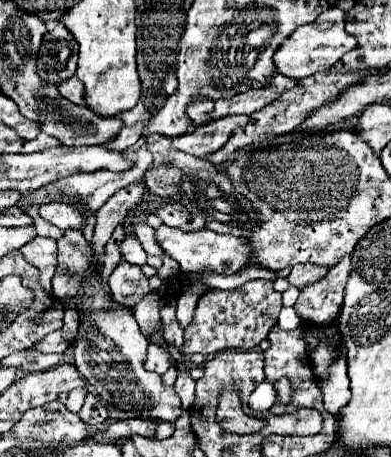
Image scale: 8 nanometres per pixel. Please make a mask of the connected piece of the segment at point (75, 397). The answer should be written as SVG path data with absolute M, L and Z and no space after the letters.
M81 387L81 389L73 389L73 391L69 393L69 399L65 401L65 407L67 407L69 411L77 413L77 411L81 409L81 405L83 405L83 399L85 399L85 395L87 395L87 387Z

